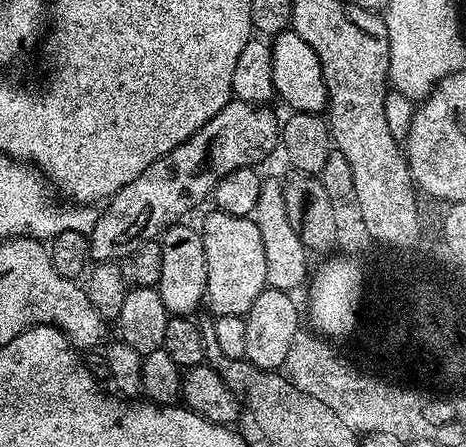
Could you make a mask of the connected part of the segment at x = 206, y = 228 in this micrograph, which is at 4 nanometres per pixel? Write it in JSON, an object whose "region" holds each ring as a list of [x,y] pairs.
{"region":[[[210,210],[206,221],[200,224],[204,254],[208,261],[208,286],[206,287],[205,303],[210,304],[213,315],[238,315],[245,317],[248,310],[252,310],[252,302],[268,286],[266,275],[268,266],[264,263],[264,241],[260,239],[260,230],[256,230],[256,222],[250,216],[233,216],[227,212]]]}

